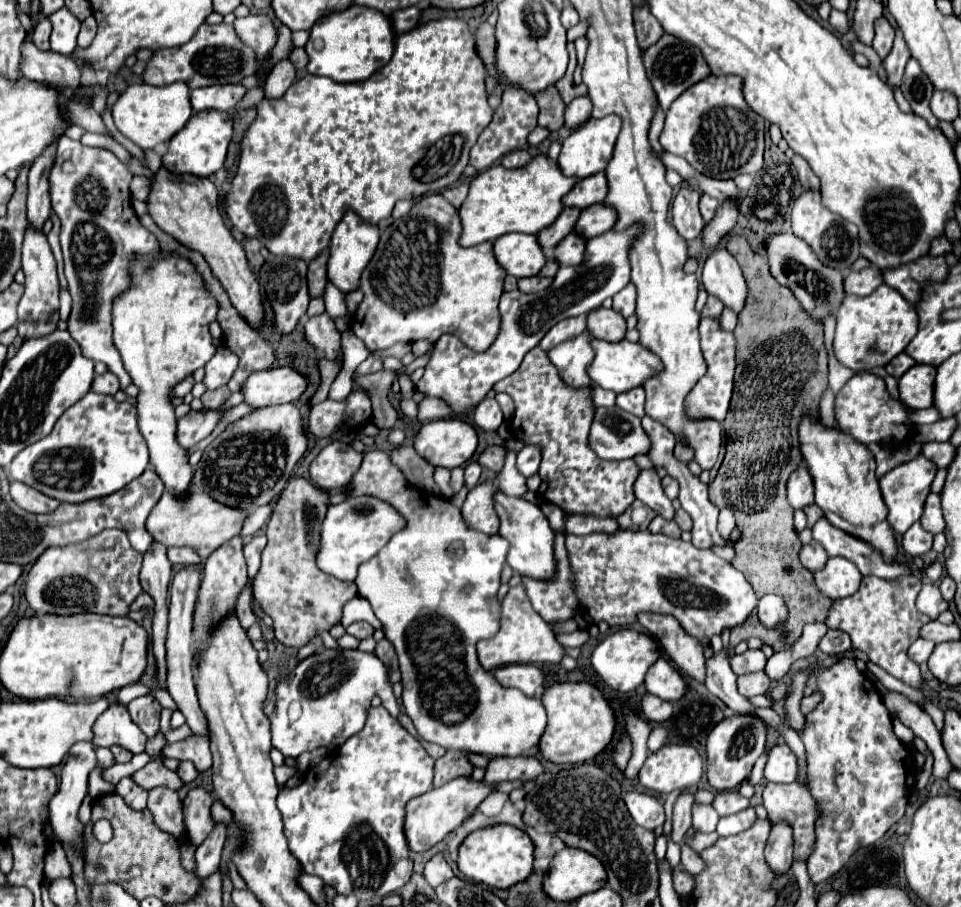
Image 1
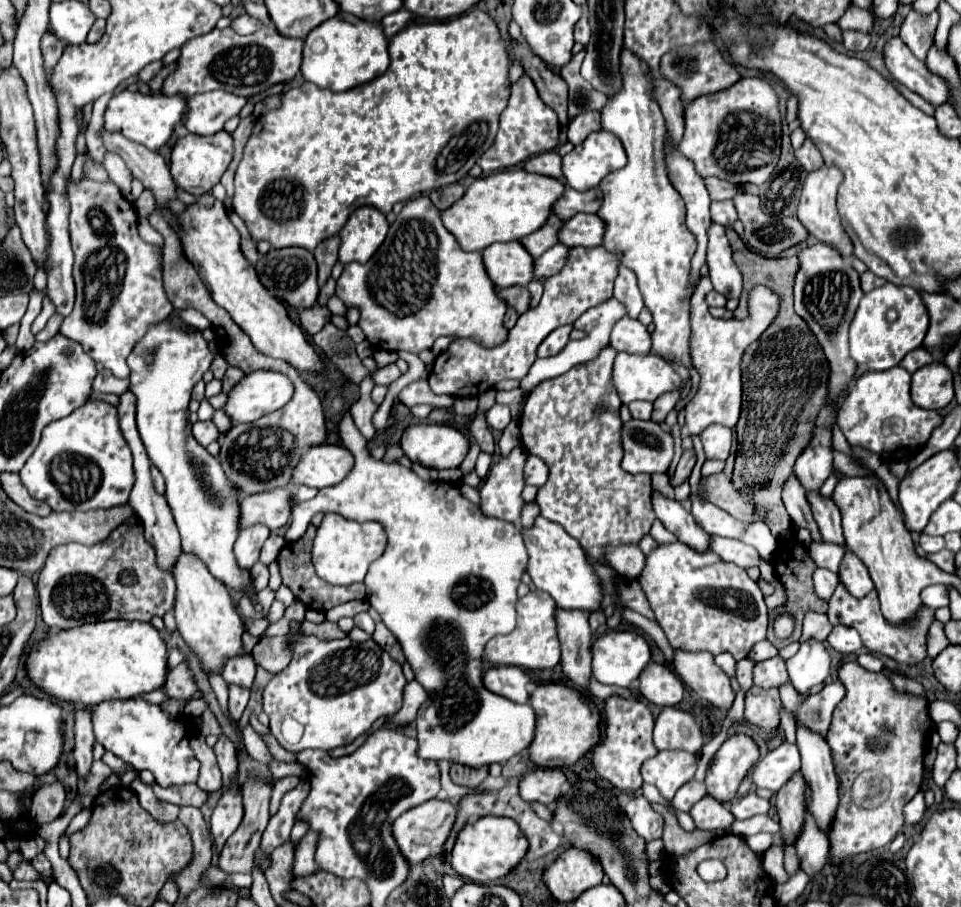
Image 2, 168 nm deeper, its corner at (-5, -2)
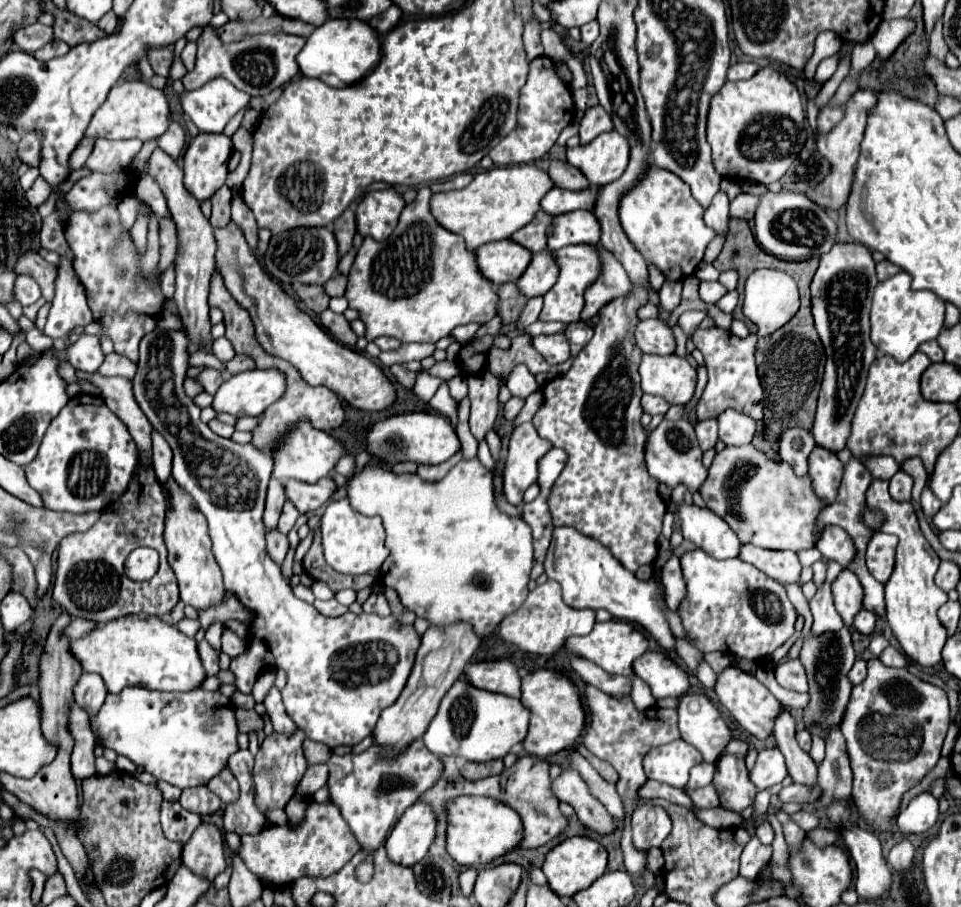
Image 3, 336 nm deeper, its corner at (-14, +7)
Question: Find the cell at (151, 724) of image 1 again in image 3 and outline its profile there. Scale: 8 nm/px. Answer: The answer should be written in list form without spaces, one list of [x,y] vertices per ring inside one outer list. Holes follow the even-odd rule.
[[[202,641],[198,643],[198,653],[200,653],[200,661],[202,661],[202,667],[206,671],[208,677],[216,675],[220,669],[218,669],[218,655],[216,651],[208,645],[208,641]]]

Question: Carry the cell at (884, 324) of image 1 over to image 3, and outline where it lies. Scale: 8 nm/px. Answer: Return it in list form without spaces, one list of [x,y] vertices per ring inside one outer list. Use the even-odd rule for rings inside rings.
[[[900,271],[894,277],[876,285],[870,311],[870,339],[874,347],[904,363],[920,343],[936,339],[944,325],[944,301],[930,291],[912,291],[910,275]]]

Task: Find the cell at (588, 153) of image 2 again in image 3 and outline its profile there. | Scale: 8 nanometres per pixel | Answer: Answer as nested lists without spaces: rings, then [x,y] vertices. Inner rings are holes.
[[[618,131],[600,133],[586,145],[566,151],[570,165],[578,167],[590,185],[608,185],[622,177],[630,161],[630,143]]]

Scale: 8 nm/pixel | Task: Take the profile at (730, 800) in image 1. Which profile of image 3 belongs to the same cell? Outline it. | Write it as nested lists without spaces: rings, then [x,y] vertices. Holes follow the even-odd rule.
[[[788,785],[788,787],[782,787],[778,797],[782,803],[790,803],[790,801],[796,801],[796,803],[816,803],[818,799],[818,793],[820,793],[820,787],[818,789],[802,789],[802,785]]]

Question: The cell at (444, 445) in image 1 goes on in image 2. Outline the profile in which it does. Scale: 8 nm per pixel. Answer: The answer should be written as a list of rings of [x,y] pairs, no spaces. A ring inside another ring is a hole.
[[[415,424],[405,428],[399,446],[411,462],[443,470],[461,466],[469,440],[451,424]]]

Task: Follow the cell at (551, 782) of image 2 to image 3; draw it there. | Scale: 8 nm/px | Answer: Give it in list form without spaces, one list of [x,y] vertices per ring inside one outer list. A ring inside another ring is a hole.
[[[564,769],[554,781],[552,781],[552,793],[558,801],[564,801],[574,807],[580,821],[598,831],[598,833],[610,833],[614,831],[614,819],[606,811],[606,807],[594,799],[588,791],[586,781],[582,781],[580,773],[576,769]]]

